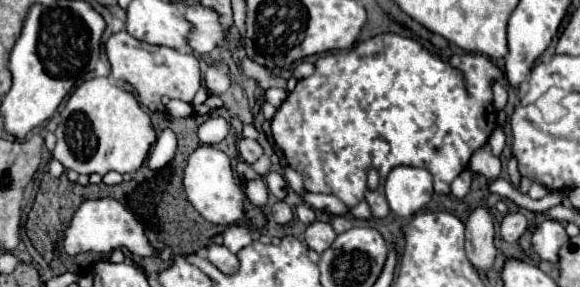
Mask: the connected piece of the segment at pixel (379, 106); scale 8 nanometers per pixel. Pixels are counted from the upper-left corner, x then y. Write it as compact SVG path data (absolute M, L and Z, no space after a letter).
M392 32L368 38L348 52L322 56L316 62L316 72L298 80L296 88L274 114L272 138L284 152L288 164L304 176L304 188L308 192L334 194L346 206L366 200L374 218L386 218L390 208L384 198L384 188L370 190L366 184L366 168L370 166L378 170L382 184L394 166L404 164L426 168L434 178L436 196L450 196L450 184L454 178L468 168L470 156L480 144L486 144L490 132L496 128L492 86L504 78L504 72L482 54L450 56L448 62L428 52L418 40Z

